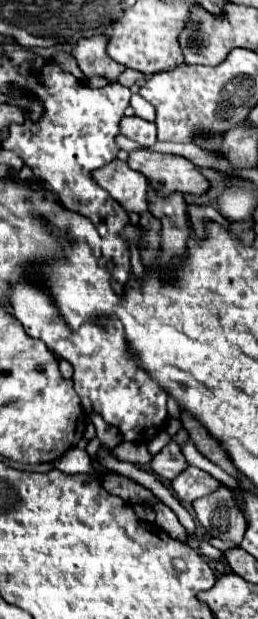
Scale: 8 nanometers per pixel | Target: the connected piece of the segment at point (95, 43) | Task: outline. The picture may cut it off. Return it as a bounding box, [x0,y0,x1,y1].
[72,35,124,81]

